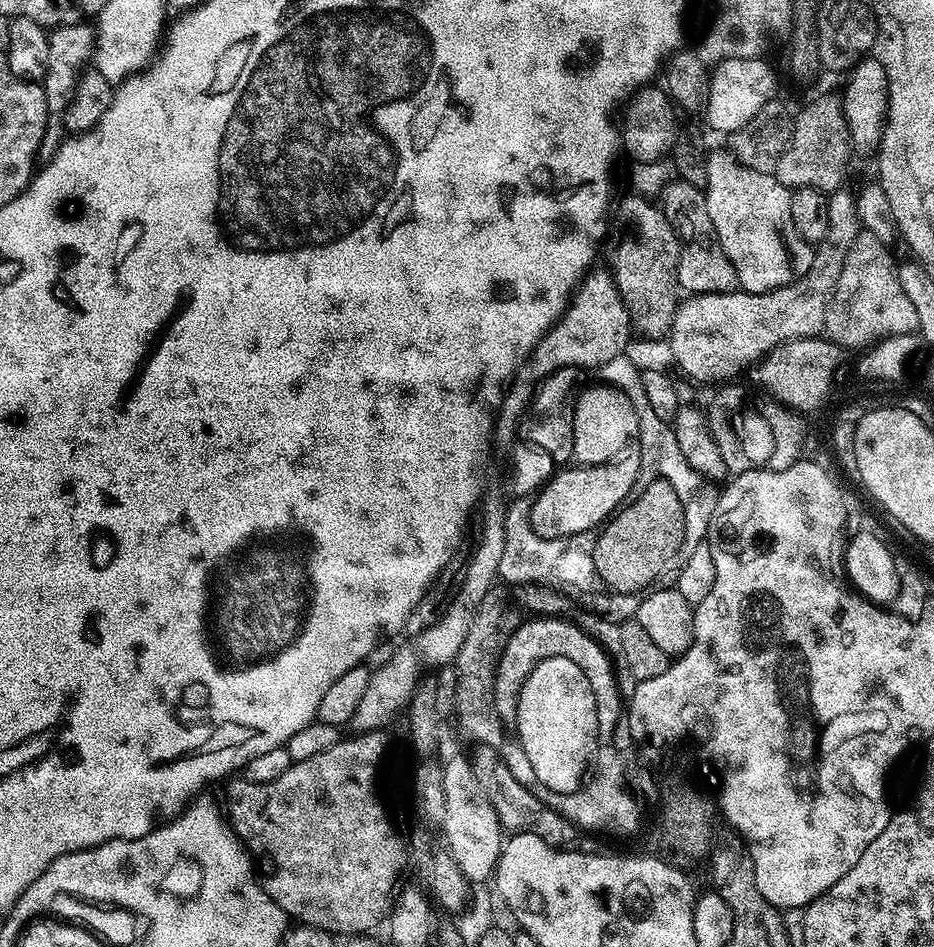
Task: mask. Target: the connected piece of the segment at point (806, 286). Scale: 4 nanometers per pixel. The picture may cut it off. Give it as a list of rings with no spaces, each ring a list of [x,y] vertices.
[[[841,186],[835,192],[827,193],[826,199],[826,238],[815,245],[810,262],[810,270],[802,278],[792,284],[776,288],[773,292],[746,292],[733,290],[731,292],[701,292],[688,294],[676,305],[674,322],[670,333],[672,340],[672,356],[676,364],[692,380],[701,380],[704,384],[712,384],[715,380],[732,382],[739,372],[748,367],[756,366],[771,354],[780,344],[790,343],[796,339],[806,339],[808,336],[819,336],[824,331],[824,311],[828,301],[836,289],[838,278],[842,274],[842,266],[848,257],[848,248],[856,241],[862,231],[861,205],[857,197],[847,192],[847,187]]]

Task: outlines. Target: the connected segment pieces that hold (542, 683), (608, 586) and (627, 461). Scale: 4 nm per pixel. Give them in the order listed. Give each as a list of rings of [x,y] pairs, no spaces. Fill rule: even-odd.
[[[570,658],[539,661],[520,691],[514,728],[520,731],[524,756],[540,786],[555,792],[572,792],[581,788],[598,748],[596,699],[586,674],[582,674]]]
[[[652,484],[639,489],[634,498],[629,499],[599,529],[600,537],[592,544],[590,555],[596,567],[597,581],[603,585],[602,591],[610,596],[615,592],[632,591],[637,594],[651,589],[657,583],[656,579],[665,571],[669,571],[672,559],[678,554],[678,550],[684,541],[684,507],[670,484]]]
[[[629,454],[610,463],[572,466],[566,468],[570,470],[555,473],[531,503],[529,516],[533,530],[547,539],[572,538],[593,527],[594,530],[631,495],[639,468],[639,455]],[[602,478],[618,480],[618,484],[606,484]]]

